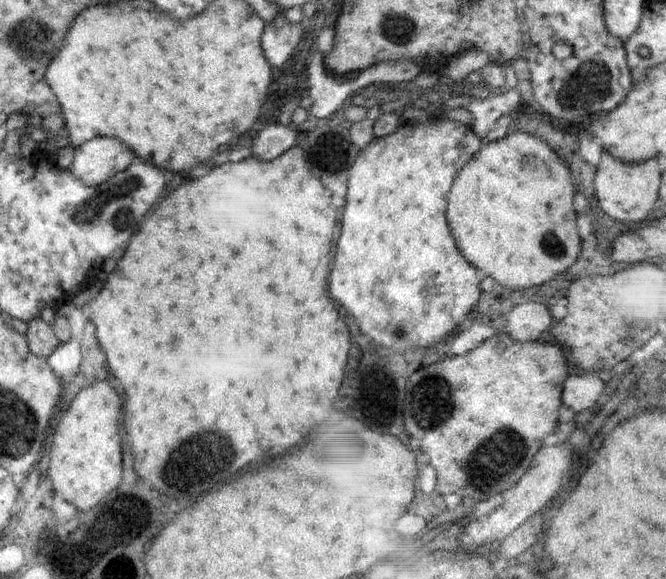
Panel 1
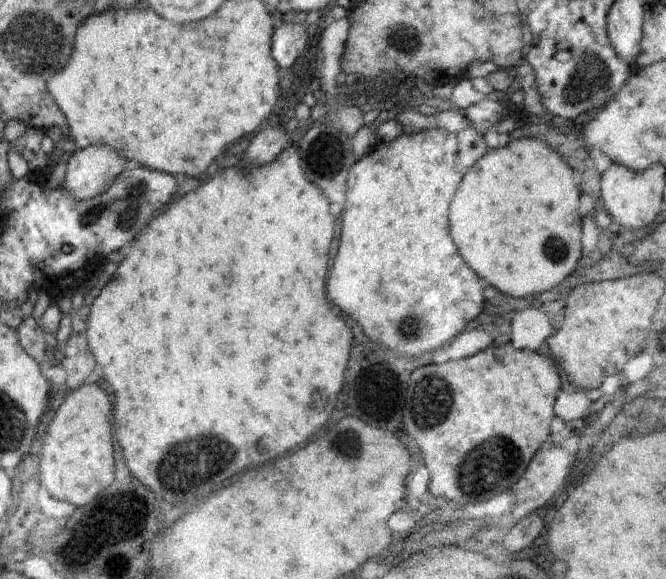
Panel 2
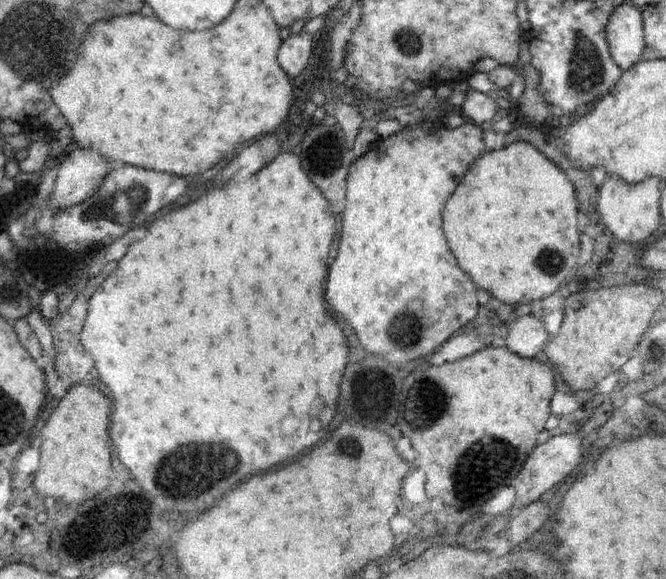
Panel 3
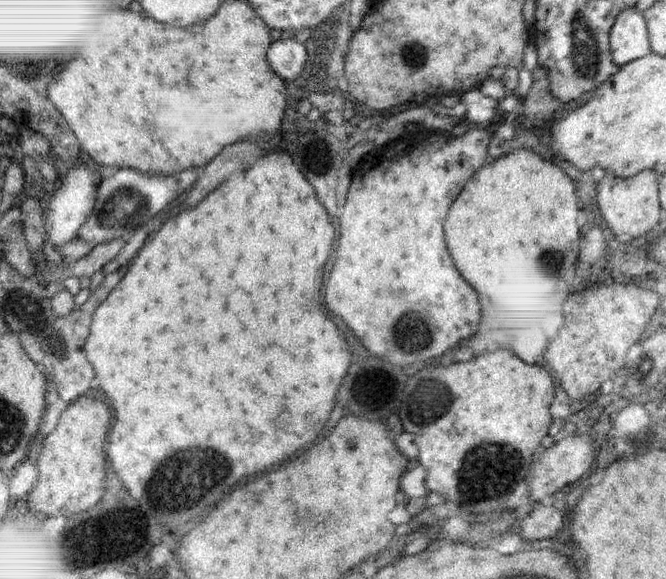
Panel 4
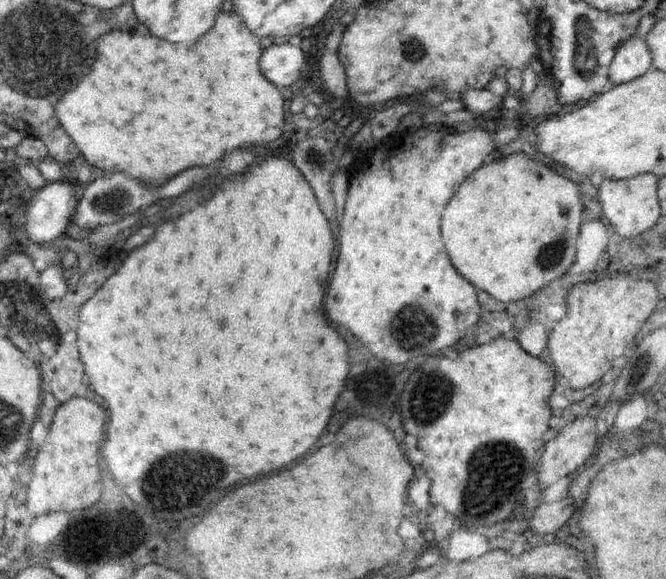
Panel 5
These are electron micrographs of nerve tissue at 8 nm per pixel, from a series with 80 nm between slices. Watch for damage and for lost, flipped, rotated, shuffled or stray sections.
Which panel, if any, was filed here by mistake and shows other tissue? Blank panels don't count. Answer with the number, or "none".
none

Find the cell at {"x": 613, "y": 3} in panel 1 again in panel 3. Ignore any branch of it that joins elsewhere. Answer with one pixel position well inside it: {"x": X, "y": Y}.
{"x": 625, "y": 28}

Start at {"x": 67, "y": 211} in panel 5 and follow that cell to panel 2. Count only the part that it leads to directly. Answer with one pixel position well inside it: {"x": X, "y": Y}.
{"x": 90, "y": 172}

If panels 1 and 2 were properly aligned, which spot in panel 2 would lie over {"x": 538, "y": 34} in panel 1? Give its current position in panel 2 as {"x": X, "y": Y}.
{"x": 540, "y": 38}

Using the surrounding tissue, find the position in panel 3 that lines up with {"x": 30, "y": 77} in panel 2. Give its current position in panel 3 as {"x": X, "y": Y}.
{"x": 29, "y": 75}

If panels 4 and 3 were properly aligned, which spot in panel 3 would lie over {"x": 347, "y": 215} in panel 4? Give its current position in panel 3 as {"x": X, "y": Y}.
{"x": 348, "y": 211}

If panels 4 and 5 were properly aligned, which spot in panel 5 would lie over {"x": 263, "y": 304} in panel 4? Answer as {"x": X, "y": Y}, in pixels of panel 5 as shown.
{"x": 263, "y": 316}

